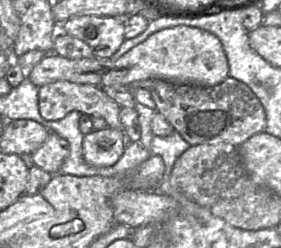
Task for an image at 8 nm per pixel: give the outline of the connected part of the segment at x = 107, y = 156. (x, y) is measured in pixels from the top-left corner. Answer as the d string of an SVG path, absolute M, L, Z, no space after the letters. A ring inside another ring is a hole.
M105 128L85 134L82 143L83 158L92 166L106 167L116 163L128 144L123 129Z

